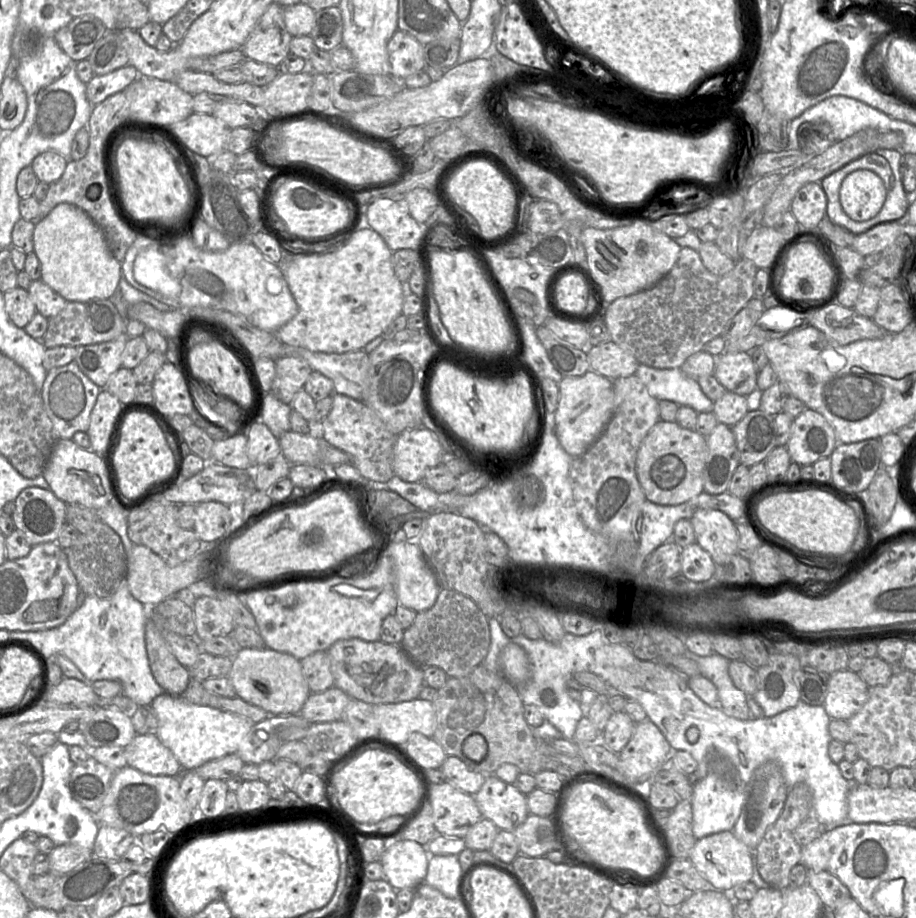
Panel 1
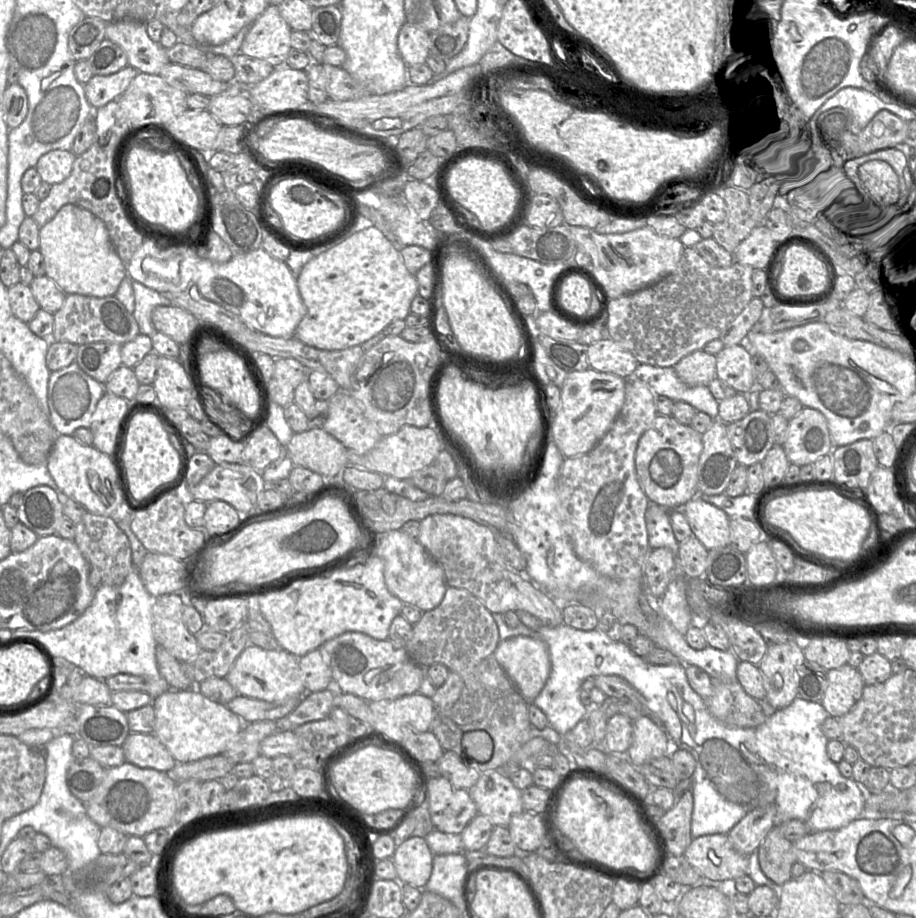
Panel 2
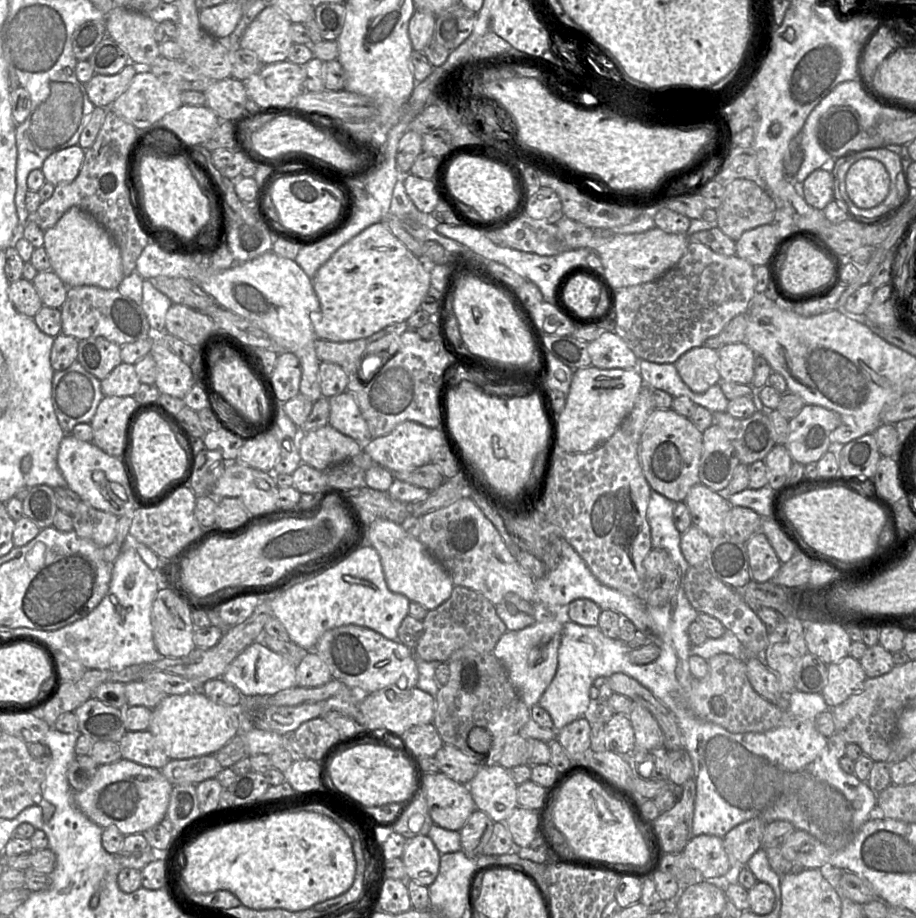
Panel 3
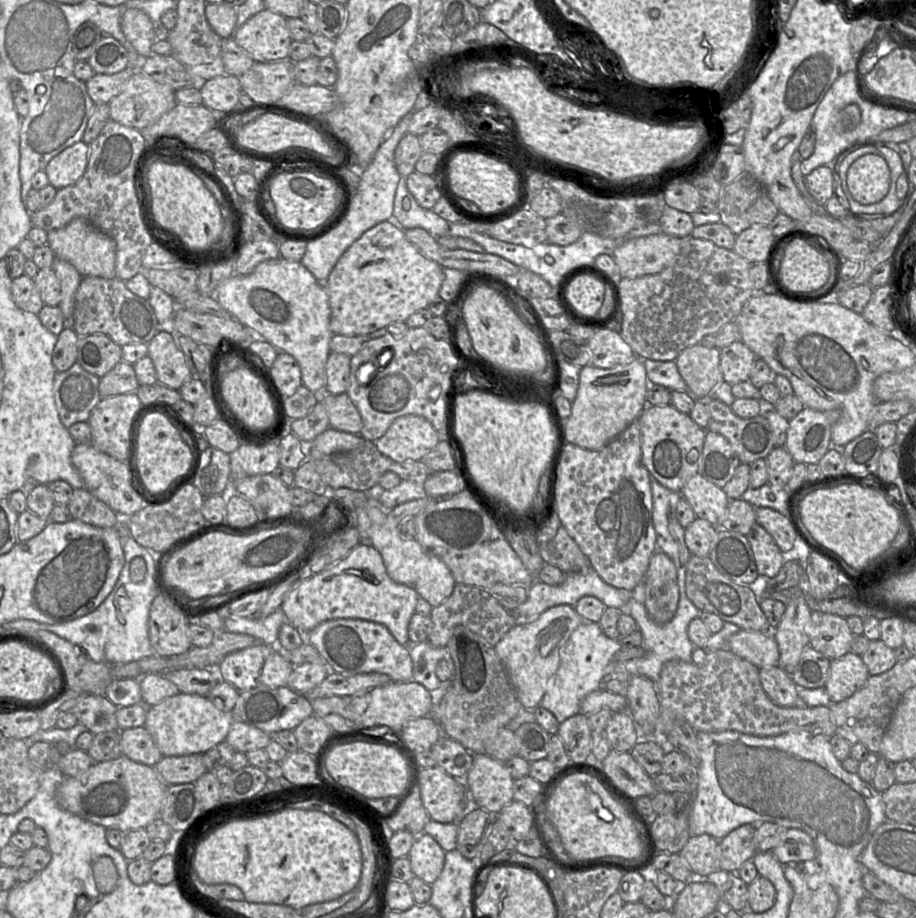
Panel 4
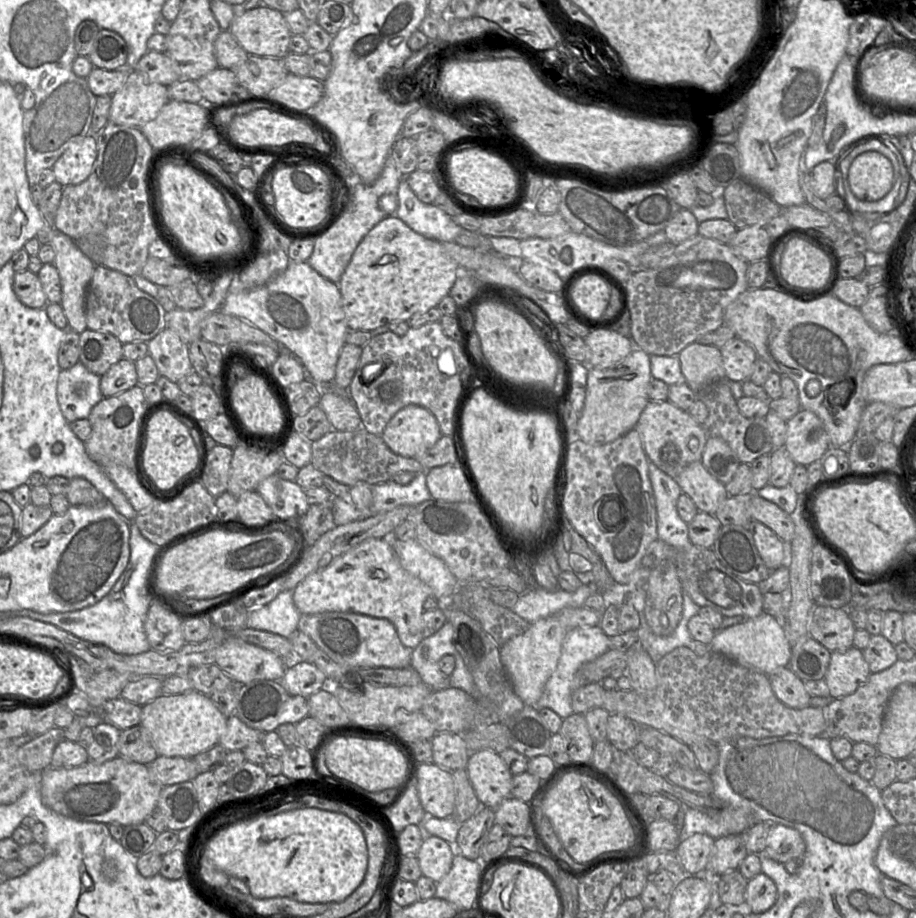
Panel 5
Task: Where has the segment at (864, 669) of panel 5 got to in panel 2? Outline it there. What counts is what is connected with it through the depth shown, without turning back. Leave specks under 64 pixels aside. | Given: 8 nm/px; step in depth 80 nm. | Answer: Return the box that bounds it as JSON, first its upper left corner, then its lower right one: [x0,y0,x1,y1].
[821,663,864,718]

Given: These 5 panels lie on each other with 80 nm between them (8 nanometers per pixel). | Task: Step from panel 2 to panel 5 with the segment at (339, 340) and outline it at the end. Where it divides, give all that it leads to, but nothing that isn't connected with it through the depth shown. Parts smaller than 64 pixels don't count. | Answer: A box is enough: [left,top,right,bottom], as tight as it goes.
[338,215,460,331]

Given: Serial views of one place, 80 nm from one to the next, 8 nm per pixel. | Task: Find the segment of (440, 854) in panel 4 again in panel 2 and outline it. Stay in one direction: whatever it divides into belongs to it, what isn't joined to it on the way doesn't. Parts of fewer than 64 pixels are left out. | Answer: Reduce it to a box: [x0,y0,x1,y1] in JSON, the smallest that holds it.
[392,837,433,889]

